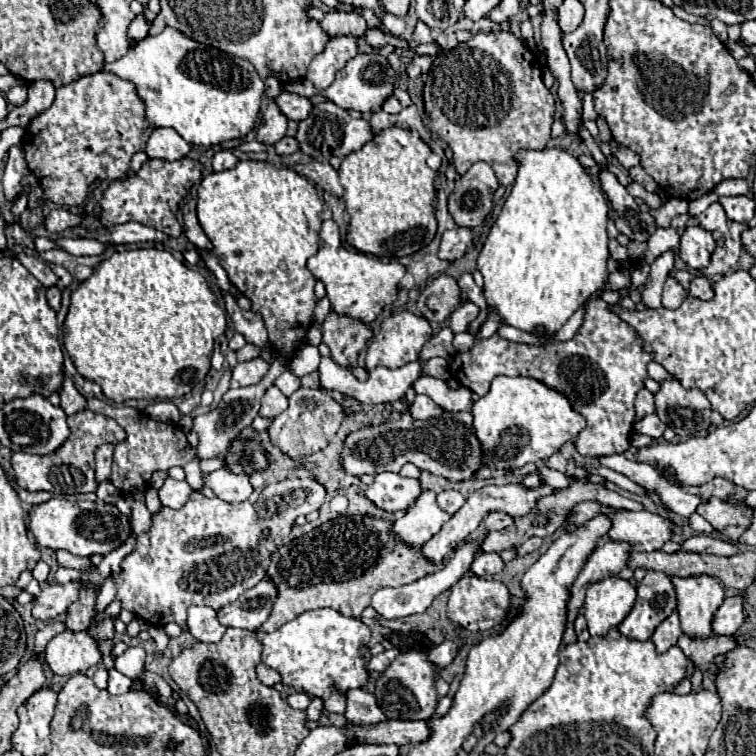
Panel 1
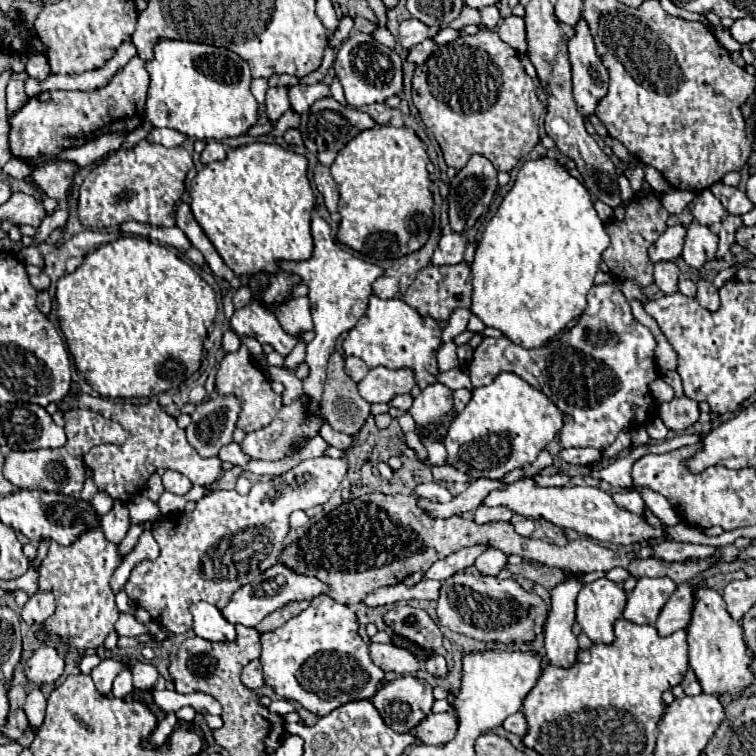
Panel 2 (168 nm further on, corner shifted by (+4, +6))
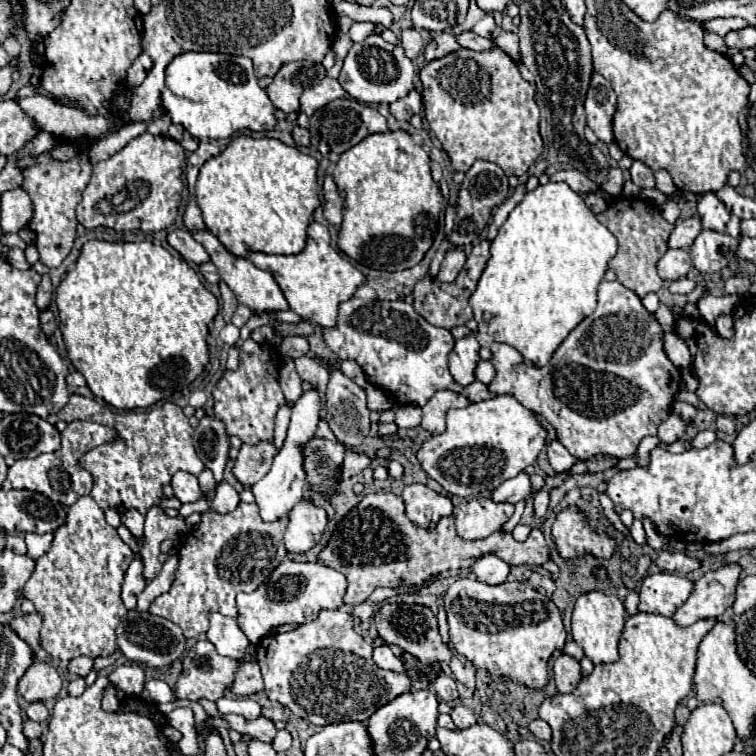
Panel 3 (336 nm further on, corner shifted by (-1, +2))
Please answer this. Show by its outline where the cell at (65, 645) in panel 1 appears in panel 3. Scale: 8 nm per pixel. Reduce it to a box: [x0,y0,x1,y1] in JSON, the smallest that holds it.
[17,662,61,702]

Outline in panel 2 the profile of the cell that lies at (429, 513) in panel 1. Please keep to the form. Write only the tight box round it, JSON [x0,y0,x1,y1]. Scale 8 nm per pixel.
[418,478,504,518]

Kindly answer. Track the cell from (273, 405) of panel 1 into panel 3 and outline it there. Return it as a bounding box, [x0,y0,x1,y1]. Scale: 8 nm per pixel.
[215,338,285,444]

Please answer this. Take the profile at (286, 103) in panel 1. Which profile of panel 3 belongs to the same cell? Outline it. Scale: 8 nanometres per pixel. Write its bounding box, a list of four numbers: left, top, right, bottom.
[301,78,345,116]

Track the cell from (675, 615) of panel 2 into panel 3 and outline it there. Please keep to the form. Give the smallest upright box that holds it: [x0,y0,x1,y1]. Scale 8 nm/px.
[675,564,739,626]

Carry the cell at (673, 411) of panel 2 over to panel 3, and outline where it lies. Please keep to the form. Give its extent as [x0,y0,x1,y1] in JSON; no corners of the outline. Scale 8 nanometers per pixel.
[657,414,685,444]

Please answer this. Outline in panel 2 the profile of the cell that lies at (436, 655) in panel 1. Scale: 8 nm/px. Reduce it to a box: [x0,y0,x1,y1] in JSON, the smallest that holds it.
[426,654,446,676]

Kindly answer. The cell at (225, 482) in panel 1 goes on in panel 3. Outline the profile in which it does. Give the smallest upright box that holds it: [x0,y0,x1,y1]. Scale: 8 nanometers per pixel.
[57,394,203,516]

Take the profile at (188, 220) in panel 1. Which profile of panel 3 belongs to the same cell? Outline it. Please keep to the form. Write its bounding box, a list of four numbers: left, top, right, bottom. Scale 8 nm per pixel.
[193,230,289,310]

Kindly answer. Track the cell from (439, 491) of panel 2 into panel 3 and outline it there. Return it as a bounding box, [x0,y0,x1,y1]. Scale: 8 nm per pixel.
[401,484,453,528]

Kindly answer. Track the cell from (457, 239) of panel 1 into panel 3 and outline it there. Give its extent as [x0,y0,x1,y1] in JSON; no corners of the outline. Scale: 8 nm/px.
[437,248,465,282]

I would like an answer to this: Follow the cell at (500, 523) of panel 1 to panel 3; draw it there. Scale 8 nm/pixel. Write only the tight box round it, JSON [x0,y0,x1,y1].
[453,498,513,540]

